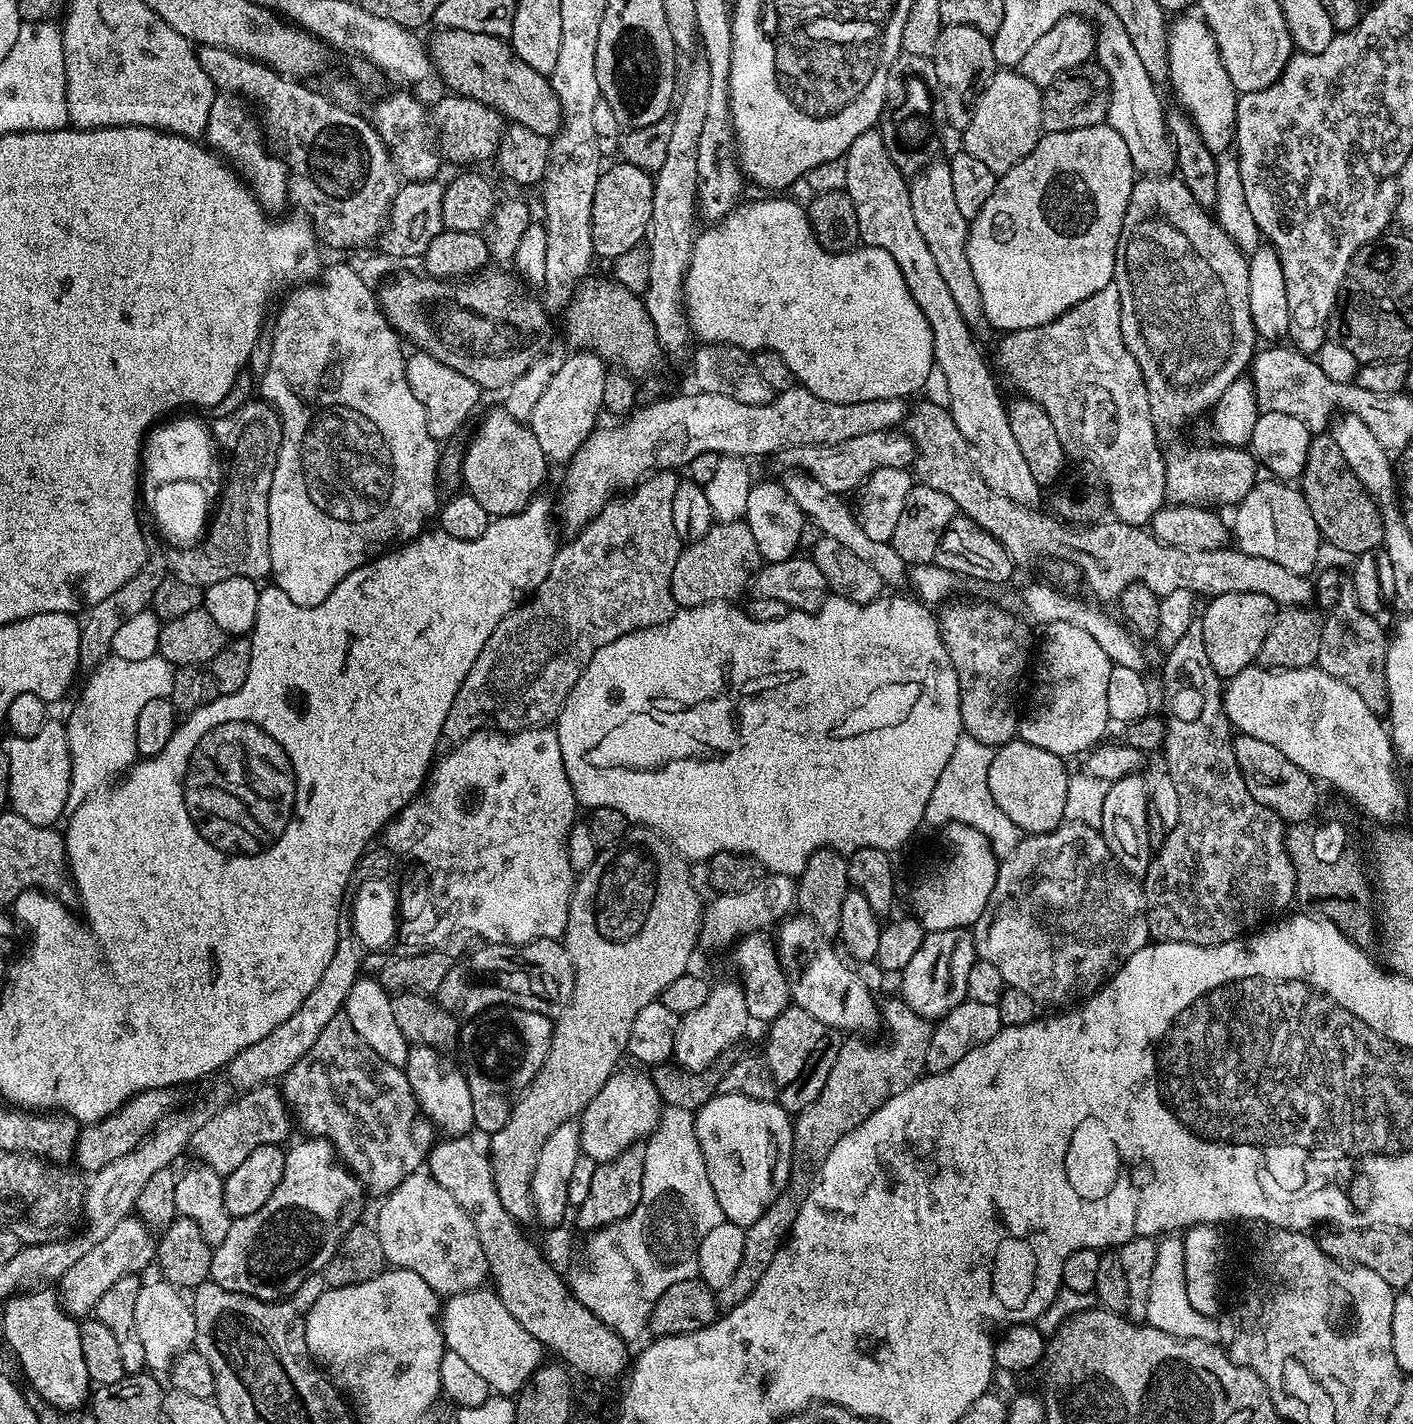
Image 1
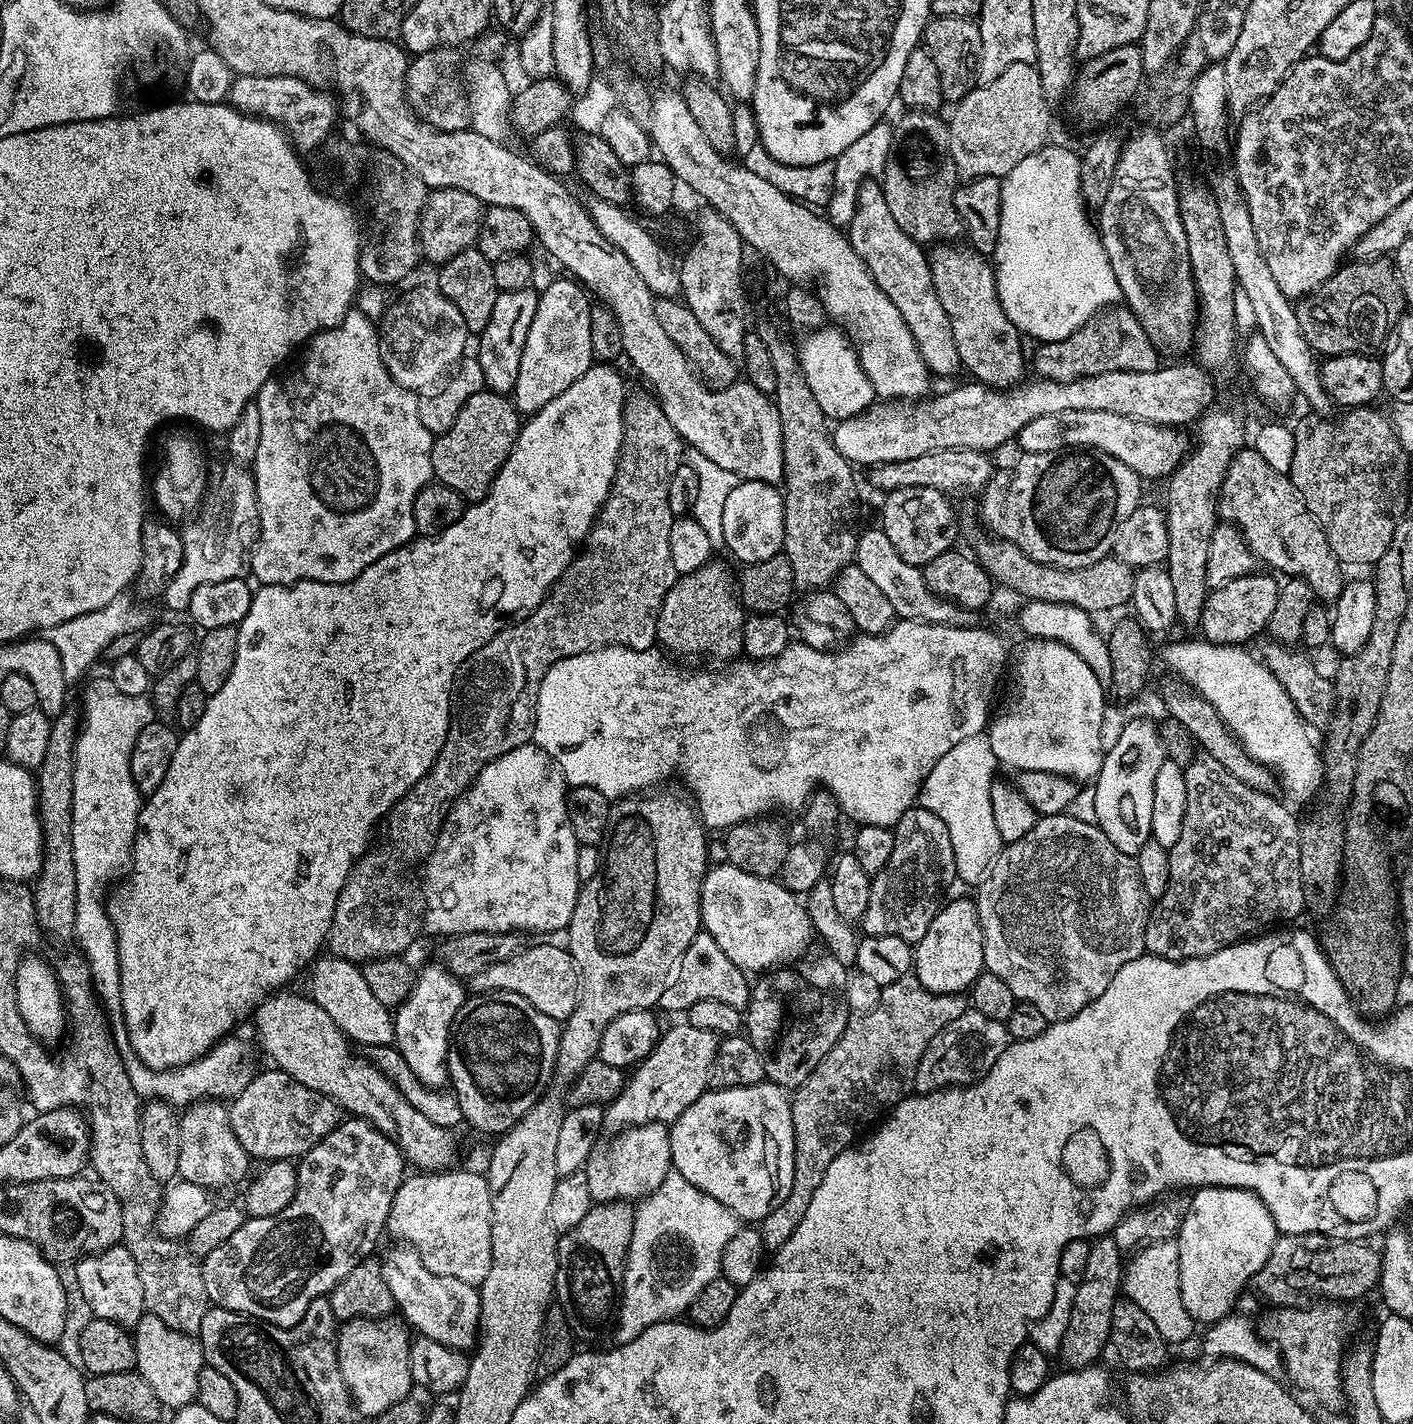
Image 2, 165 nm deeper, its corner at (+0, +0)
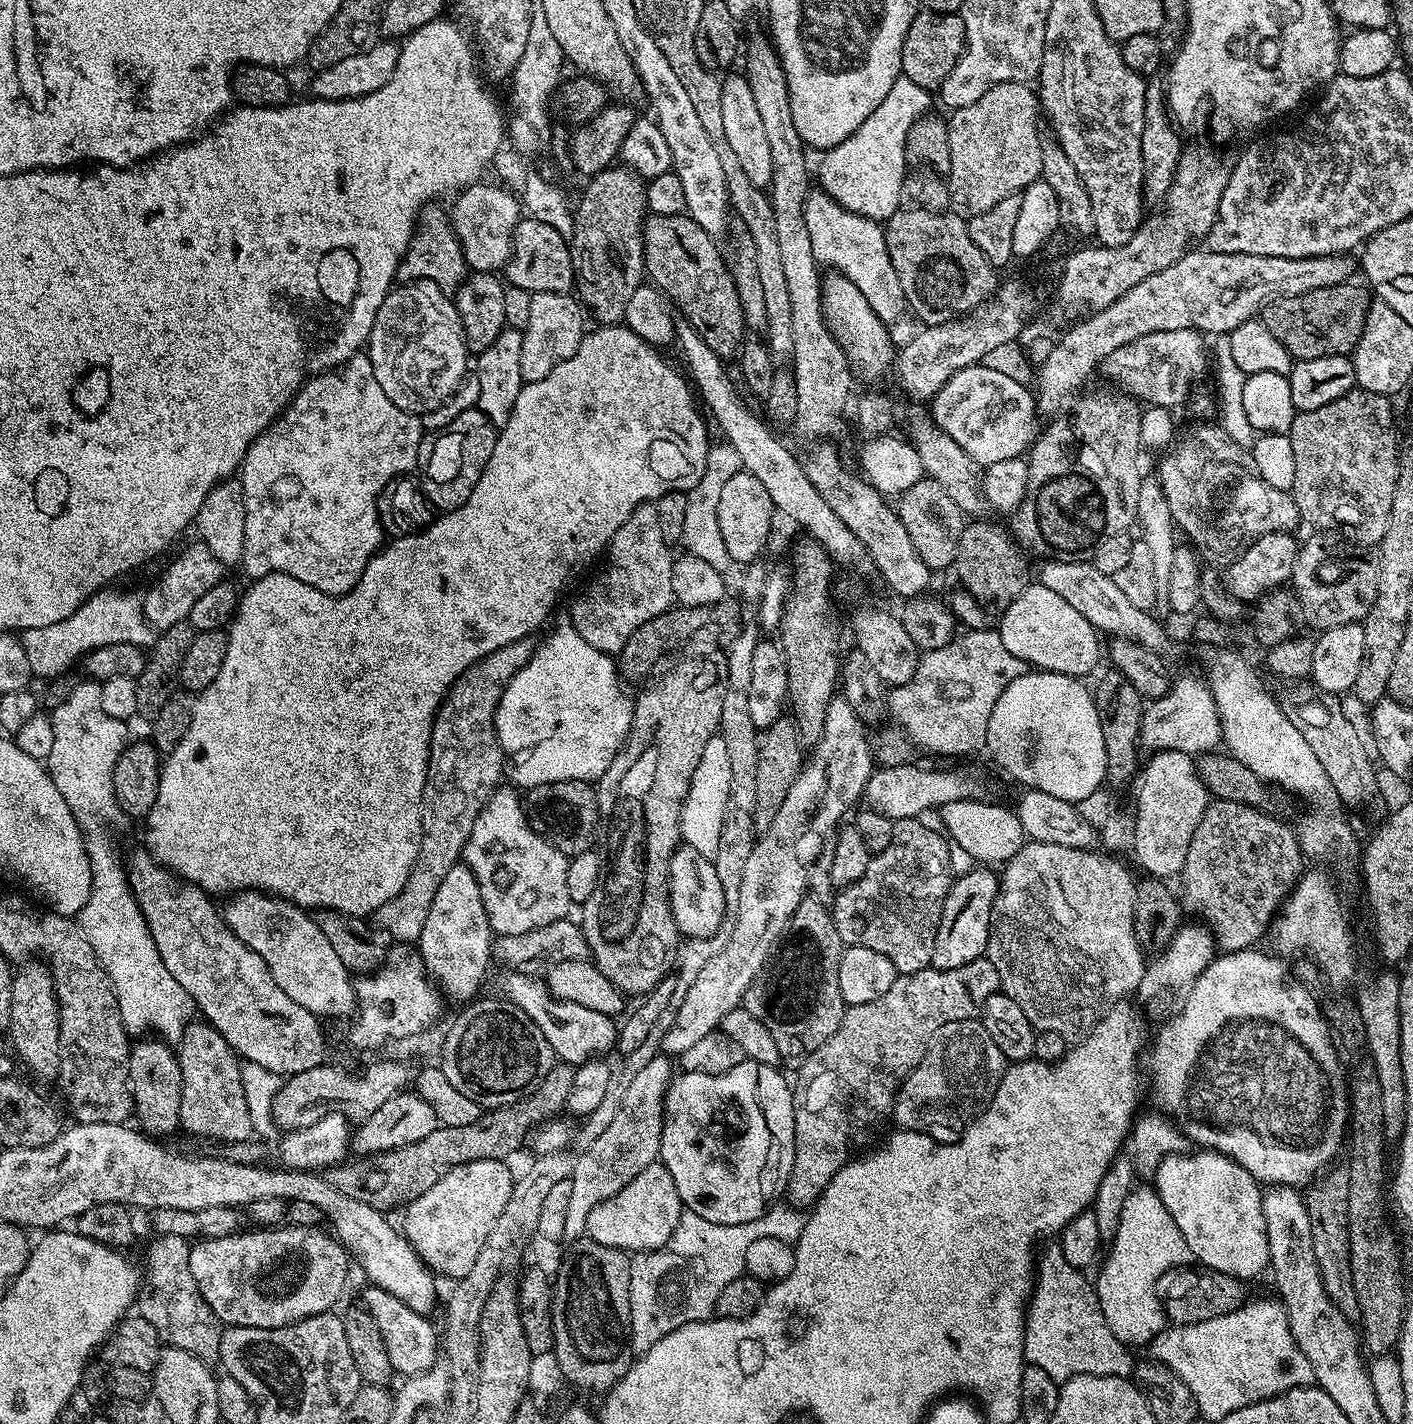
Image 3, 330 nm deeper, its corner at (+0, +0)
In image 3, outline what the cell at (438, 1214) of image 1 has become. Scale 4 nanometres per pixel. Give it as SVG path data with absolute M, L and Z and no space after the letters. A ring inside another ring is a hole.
M503 1160L466 1162L466 1166L454 1166L450 1174L434 1182L426 1194L410 1201L403 1209L402 1235L433 1273L449 1276L452 1282L470 1274L478 1252L486 1238L490 1238L490 1230L494 1230L494 1222L498 1222L498 1214L502 1214L502 1206L510 1202L514 1172L508 1166Z

